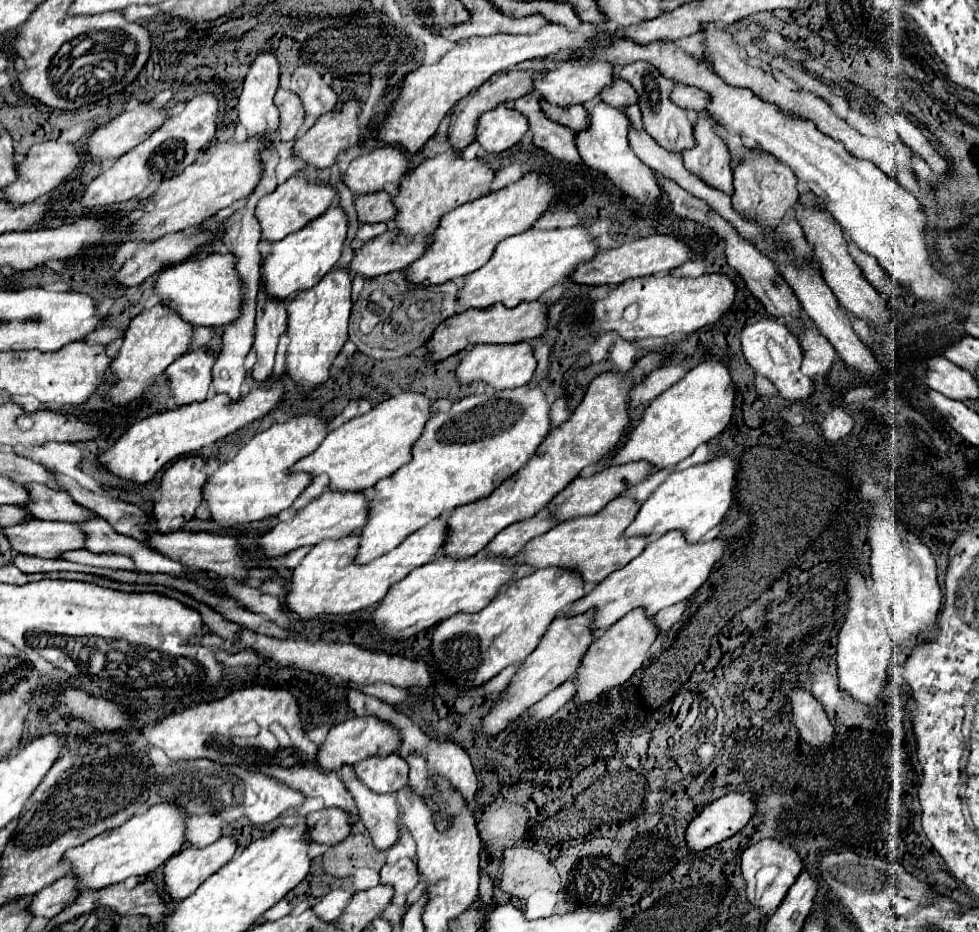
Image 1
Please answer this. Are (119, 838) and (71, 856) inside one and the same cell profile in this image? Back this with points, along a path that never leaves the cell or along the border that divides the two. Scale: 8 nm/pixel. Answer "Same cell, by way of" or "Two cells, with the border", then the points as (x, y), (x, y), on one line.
Same cell, by way of (95, 849)

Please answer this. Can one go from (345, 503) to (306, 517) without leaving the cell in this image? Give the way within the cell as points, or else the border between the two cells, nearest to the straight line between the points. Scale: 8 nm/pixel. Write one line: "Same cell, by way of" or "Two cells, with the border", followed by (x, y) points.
Same cell, by way of (334, 514)

